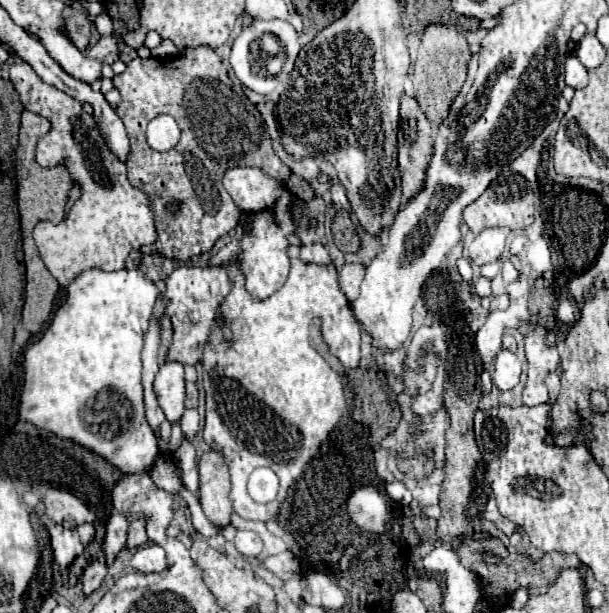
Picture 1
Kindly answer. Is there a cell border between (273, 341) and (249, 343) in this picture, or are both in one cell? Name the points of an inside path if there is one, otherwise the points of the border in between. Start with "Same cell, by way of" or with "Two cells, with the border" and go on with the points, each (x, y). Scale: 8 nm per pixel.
Same cell, by way of (260, 345)

